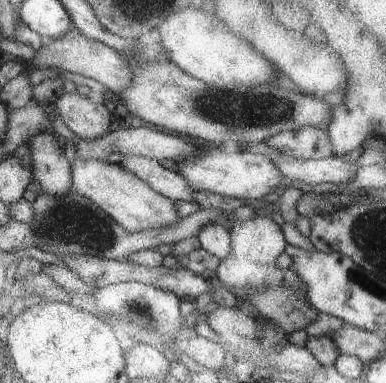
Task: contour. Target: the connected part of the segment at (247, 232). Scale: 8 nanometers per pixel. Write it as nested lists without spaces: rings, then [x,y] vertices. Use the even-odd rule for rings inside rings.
[[[253,215],[243,221],[232,221],[228,225],[231,249],[217,266],[216,278],[228,288],[270,288],[286,285],[303,292],[300,277],[292,269],[276,266],[276,257],[287,245],[280,230],[279,222],[264,216]]]

